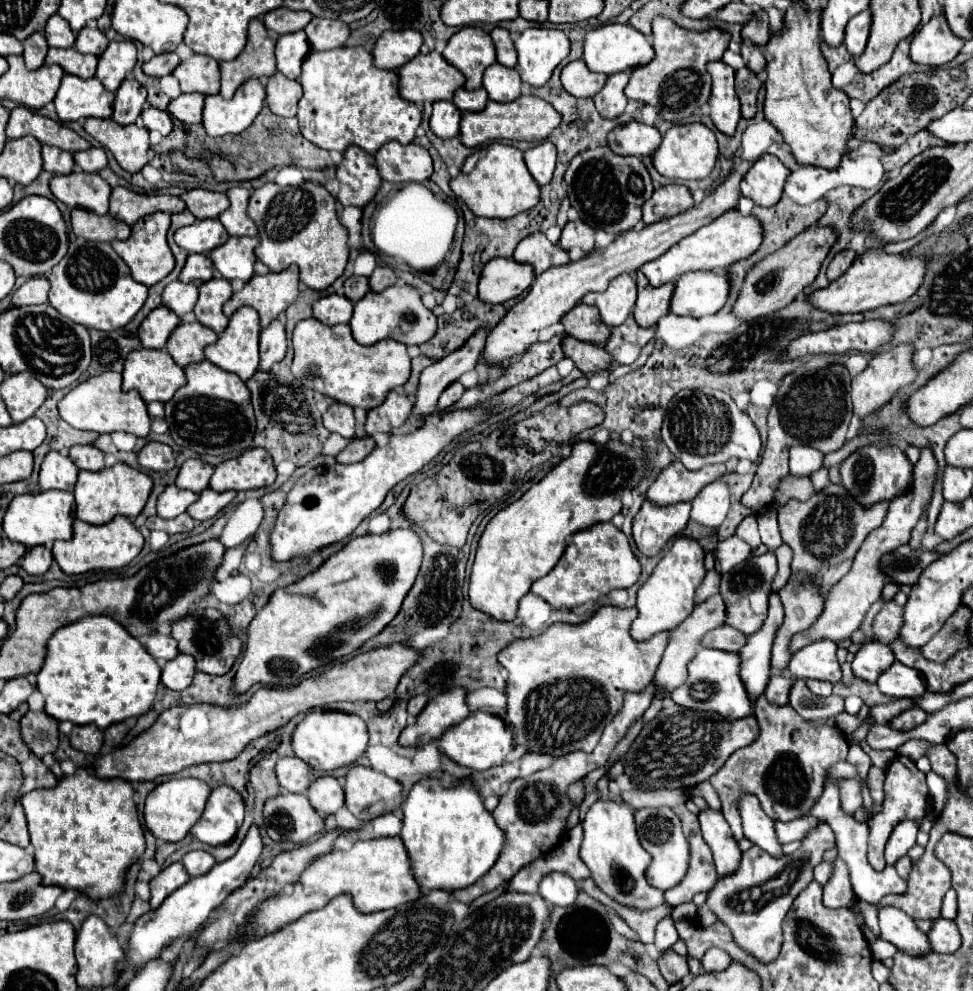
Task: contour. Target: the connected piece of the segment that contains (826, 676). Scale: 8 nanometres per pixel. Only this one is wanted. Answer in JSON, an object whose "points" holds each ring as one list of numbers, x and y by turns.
{"points":[[820,640,814,644,804,646,796,654,792,654,788,670,794,674,794,678,816,678,826,682,840,682,842,672,840,664,836,660,836,644,832,640]]}

